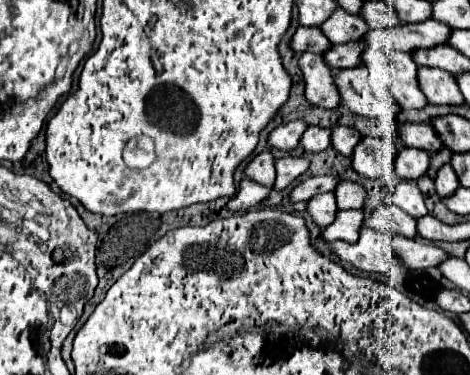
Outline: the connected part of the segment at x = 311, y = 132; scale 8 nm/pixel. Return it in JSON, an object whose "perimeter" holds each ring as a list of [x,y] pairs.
{"perimeter":[[[309,126],[307,132],[303,134],[301,146],[307,152],[323,152],[331,146],[331,128],[319,128],[319,126]]]}

